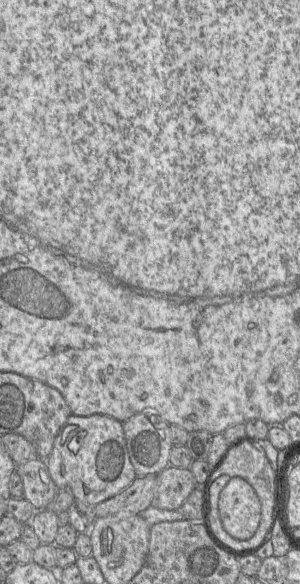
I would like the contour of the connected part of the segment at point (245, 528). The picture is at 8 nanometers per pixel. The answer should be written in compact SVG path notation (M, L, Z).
M231 477L219 495L219 515L224 530L237 540L248 540L257 531L261 502L254 488L241 477Z

